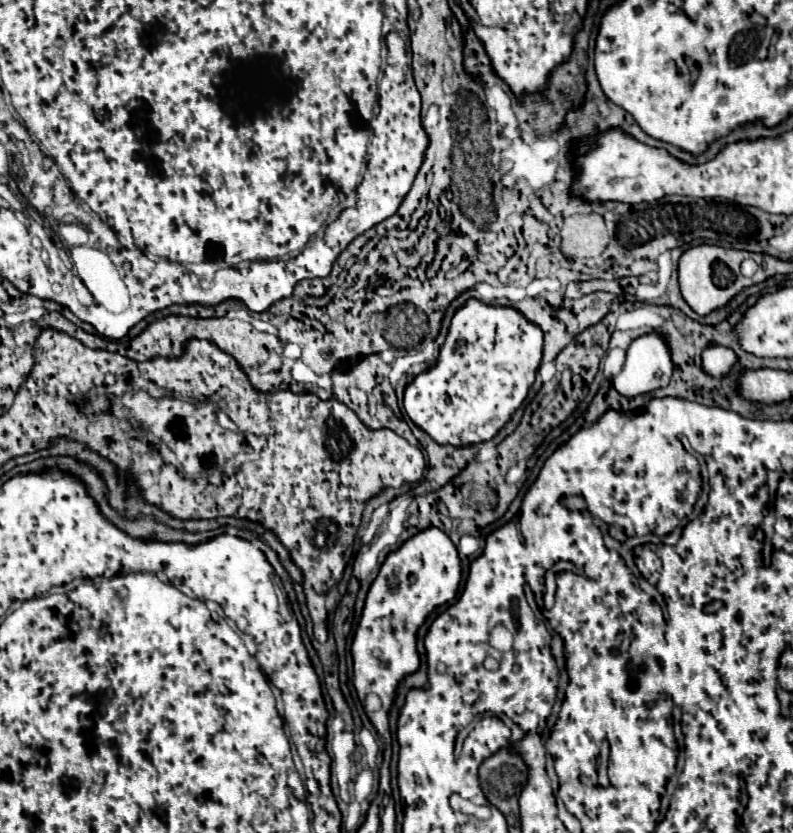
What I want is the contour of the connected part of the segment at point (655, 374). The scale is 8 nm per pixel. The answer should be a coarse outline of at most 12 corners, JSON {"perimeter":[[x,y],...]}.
{"perimeter":[[662,336],[634,340],[618,394],[646,394],[670,382]]}

